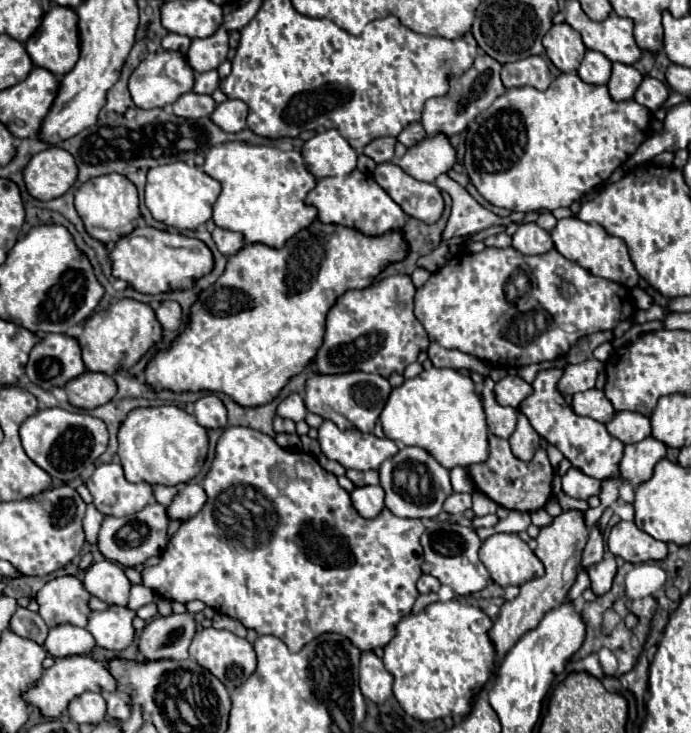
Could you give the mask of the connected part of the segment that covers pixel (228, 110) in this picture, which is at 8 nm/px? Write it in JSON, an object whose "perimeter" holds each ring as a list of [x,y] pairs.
{"perimeter":[[[227,99],[225,103],[217,105],[217,109],[211,113],[211,119],[225,131],[237,133],[247,127],[247,115],[249,107],[245,101],[239,99]]]}

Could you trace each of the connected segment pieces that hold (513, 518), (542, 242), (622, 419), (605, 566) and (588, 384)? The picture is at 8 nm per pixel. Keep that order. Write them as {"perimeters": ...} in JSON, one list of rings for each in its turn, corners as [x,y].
{"perimeters":[[[[511,510],[508,517],[501,519],[495,527],[489,527],[489,529],[481,527],[481,529],[477,529],[477,535],[481,539],[487,539],[493,533],[519,533],[526,531],[530,524],[530,513]]],[[[523,223],[513,235],[513,247],[523,255],[543,255],[555,245],[549,231],[541,229],[537,223]]],[[[619,411],[609,423],[607,431],[621,443],[639,443],[651,435],[651,421],[637,411]]],[[[607,557],[607,559],[591,565],[587,569],[587,573],[589,573],[589,579],[591,579],[591,589],[597,595],[605,595],[611,589],[613,579],[615,579],[615,573],[617,573],[615,557]]],[[[593,357],[587,359],[585,363],[579,363],[579,365],[567,365],[557,387],[563,395],[575,395],[579,391],[593,389],[595,379],[597,379],[601,369],[603,369],[603,363],[593,359]]]]}

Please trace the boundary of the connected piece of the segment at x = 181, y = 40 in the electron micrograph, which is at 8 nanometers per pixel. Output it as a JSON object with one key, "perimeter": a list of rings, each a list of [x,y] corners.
{"perimeter":[[[167,33],[161,41],[161,45],[165,49],[171,49],[171,51],[181,51],[181,53],[187,53],[189,45],[191,45],[191,39],[185,37],[185,35],[177,35],[177,33]]]}

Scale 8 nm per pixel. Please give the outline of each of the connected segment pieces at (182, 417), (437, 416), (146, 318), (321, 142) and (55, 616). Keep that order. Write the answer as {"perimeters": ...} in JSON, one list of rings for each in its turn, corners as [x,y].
{"perimeters":[[[[161,405],[161,407],[143,407],[143,409],[133,409],[129,417],[123,421],[119,433],[119,459],[125,471],[127,481],[139,483],[145,481],[149,485],[179,485],[191,481],[203,467],[209,451],[209,431],[195,421],[191,413],[185,409],[179,409],[175,405]]],[[[429,369],[419,373],[413,379],[405,379],[403,385],[395,387],[381,411],[381,425],[385,437],[399,445],[415,445],[427,449],[445,469],[453,469],[457,465],[467,467],[475,463],[485,463],[489,459],[489,443],[487,443],[487,423],[483,413],[481,397],[475,391],[475,383],[471,377],[455,371],[455,369]]],[[[119,299],[105,311],[97,311],[87,319],[83,335],[79,337],[79,345],[83,349],[83,363],[89,371],[113,375],[117,371],[131,369],[161,339],[163,327],[149,305],[135,299]]],[[[327,129],[313,135],[305,141],[301,155],[307,169],[315,177],[343,177],[357,167],[357,151],[337,129]]],[[[61,575],[47,581],[35,599],[39,603],[39,615],[47,627],[61,623],[85,627],[93,613],[89,607],[91,593],[75,575]]]]}

